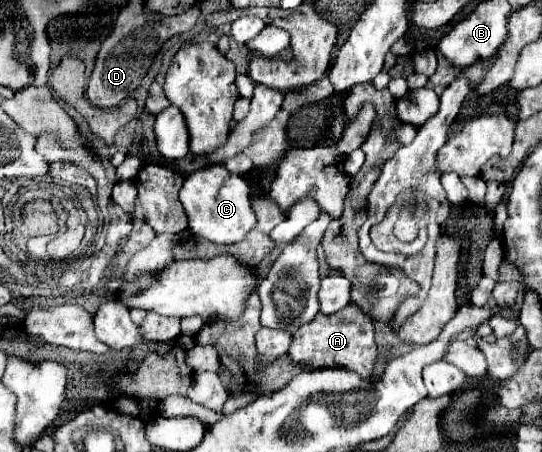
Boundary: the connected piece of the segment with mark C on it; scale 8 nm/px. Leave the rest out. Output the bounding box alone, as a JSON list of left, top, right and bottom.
[179,164,257,244]

